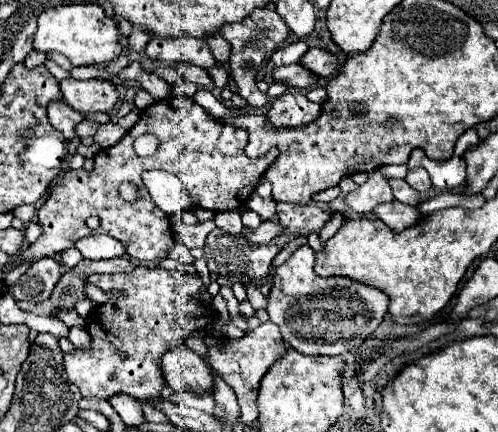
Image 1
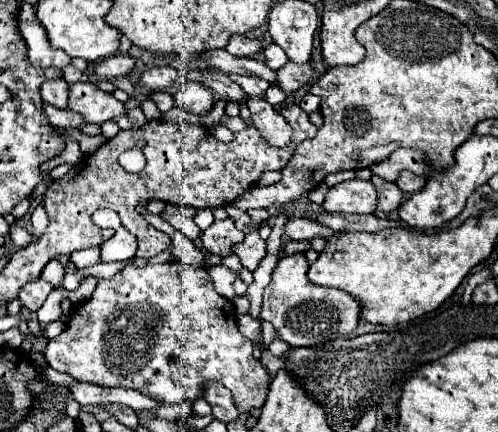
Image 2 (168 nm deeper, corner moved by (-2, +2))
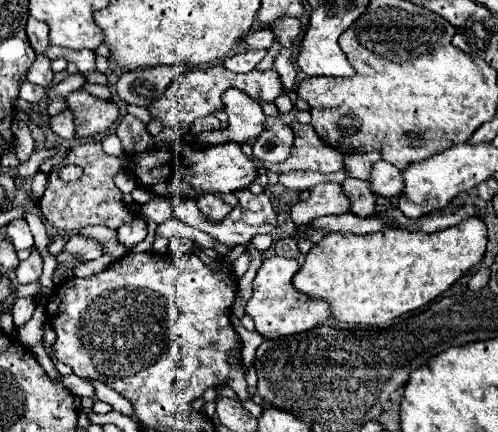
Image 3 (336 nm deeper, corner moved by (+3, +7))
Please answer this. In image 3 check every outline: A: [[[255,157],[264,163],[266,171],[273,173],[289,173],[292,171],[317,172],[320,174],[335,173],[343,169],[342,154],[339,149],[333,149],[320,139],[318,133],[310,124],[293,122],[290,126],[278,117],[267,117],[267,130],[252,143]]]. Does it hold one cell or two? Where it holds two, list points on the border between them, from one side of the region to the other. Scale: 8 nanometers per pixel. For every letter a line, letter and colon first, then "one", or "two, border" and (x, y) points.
A: two, border (291, 126), (293, 141), (287, 158), (278, 163), (264, 163)

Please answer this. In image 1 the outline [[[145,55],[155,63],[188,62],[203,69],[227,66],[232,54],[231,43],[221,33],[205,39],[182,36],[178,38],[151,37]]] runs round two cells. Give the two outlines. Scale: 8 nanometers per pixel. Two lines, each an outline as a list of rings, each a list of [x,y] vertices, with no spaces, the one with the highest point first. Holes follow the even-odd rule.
[[[221,33],[206,36],[205,42],[211,47],[213,57],[215,57],[222,66],[227,66],[232,54],[231,43],[227,43],[227,40],[221,36]]]
[[[182,36],[178,38],[151,37],[146,45],[145,55],[155,63],[188,62],[203,69],[222,67],[213,54],[205,39]]]

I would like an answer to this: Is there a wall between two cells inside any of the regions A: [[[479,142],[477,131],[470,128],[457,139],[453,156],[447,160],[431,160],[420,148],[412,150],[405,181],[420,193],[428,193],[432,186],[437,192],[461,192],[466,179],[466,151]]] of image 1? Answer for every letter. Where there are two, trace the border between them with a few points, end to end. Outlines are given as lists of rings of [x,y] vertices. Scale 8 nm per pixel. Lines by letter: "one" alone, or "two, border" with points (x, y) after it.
A: two, border (408, 171), (411, 168), (421, 166), (428, 174), (432, 185)

